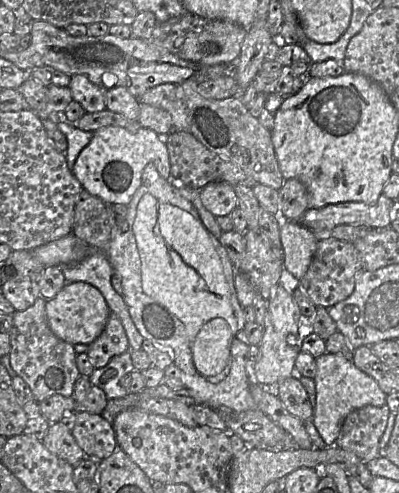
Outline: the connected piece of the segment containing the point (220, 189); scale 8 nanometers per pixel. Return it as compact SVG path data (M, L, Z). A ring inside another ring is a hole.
M213 181L199 191L203 205L215 217L229 215L238 207L233 185L225 181Z

